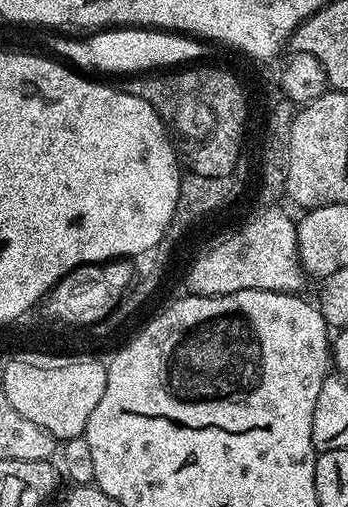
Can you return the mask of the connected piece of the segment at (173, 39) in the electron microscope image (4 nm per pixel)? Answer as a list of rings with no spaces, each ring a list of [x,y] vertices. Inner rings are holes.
[[[135,23],[129,29],[129,33],[123,33],[123,29],[119,29],[111,33],[95,31],[95,35],[81,35],[79,27],[71,27],[71,31],[55,31],[48,48],[58,58],[74,66],[82,65],[82,67],[77,66],[82,70],[102,69],[105,73],[125,73],[124,75],[141,75],[146,71],[161,71],[166,67],[180,66],[182,63],[193,63],[196,62],[193,61],[196,58],[201,59],[206,56],[203,47],[191,43],[181,31],[162,24],[157,24],[157,29],[143,31],[141,25]]]

